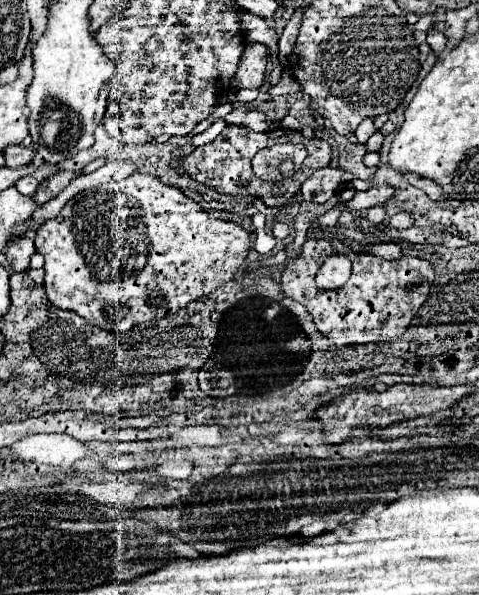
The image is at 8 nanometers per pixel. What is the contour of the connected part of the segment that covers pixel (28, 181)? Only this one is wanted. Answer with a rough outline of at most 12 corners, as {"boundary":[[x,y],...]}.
{"boundary":[[22,177],[16,189],[22,195],[34,195],[38,181],[34,177]]}

